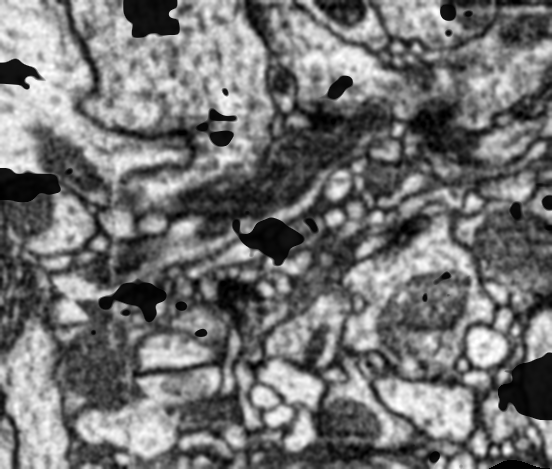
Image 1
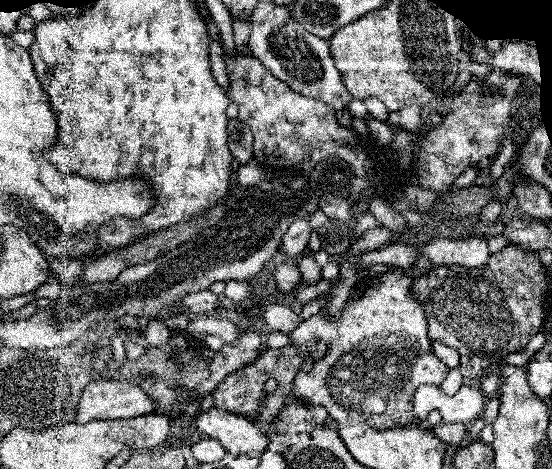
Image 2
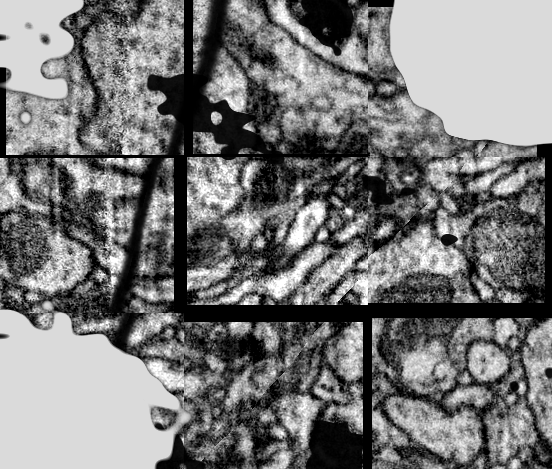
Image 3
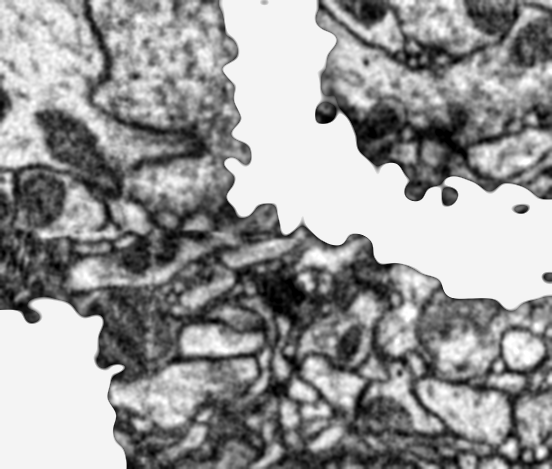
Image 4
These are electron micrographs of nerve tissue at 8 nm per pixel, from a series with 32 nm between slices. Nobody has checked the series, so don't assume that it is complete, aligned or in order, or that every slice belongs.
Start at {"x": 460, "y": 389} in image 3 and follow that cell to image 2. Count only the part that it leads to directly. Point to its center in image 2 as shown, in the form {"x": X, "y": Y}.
{"x": 451, "y": 434}

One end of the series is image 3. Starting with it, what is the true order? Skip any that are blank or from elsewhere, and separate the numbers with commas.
3, 4, 1, 2

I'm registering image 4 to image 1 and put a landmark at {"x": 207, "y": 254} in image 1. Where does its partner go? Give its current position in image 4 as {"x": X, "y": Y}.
{"x": 248, "y": 245}

